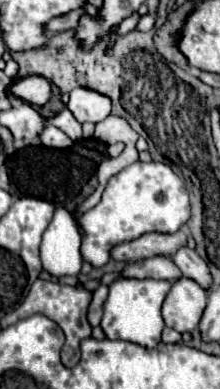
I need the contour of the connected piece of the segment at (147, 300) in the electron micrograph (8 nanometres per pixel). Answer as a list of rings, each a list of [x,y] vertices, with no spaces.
[[[117,278],[109,286],[109,296],[103,304],[101,328],[111,340],[127,340],[145,348],[155,348],[161,342],[161,330],[165,326],[161,316],[161,306],[171,290],[171,282],[161,282],[153,278]]]

